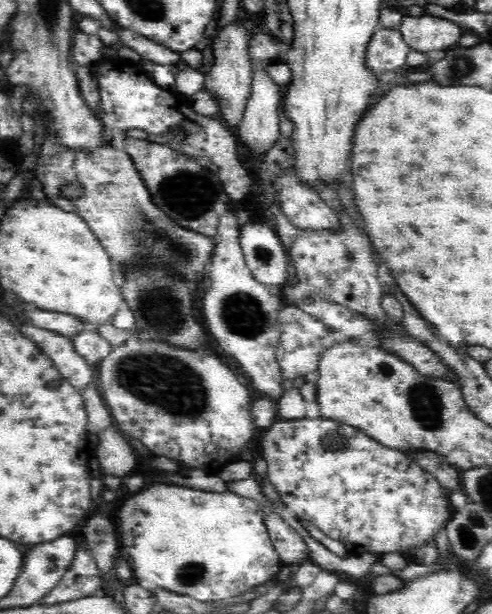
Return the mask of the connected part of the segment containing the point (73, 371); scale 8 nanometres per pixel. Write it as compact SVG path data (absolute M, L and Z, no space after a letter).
M23 324L21 330L25 330L25 334L29 334L29 338L33 338L40 349L50 356L54 365L69 383L81 390L87 388L95 376L93 366L76 351L73 338L53 332L53 330L43 330L31 324Z

